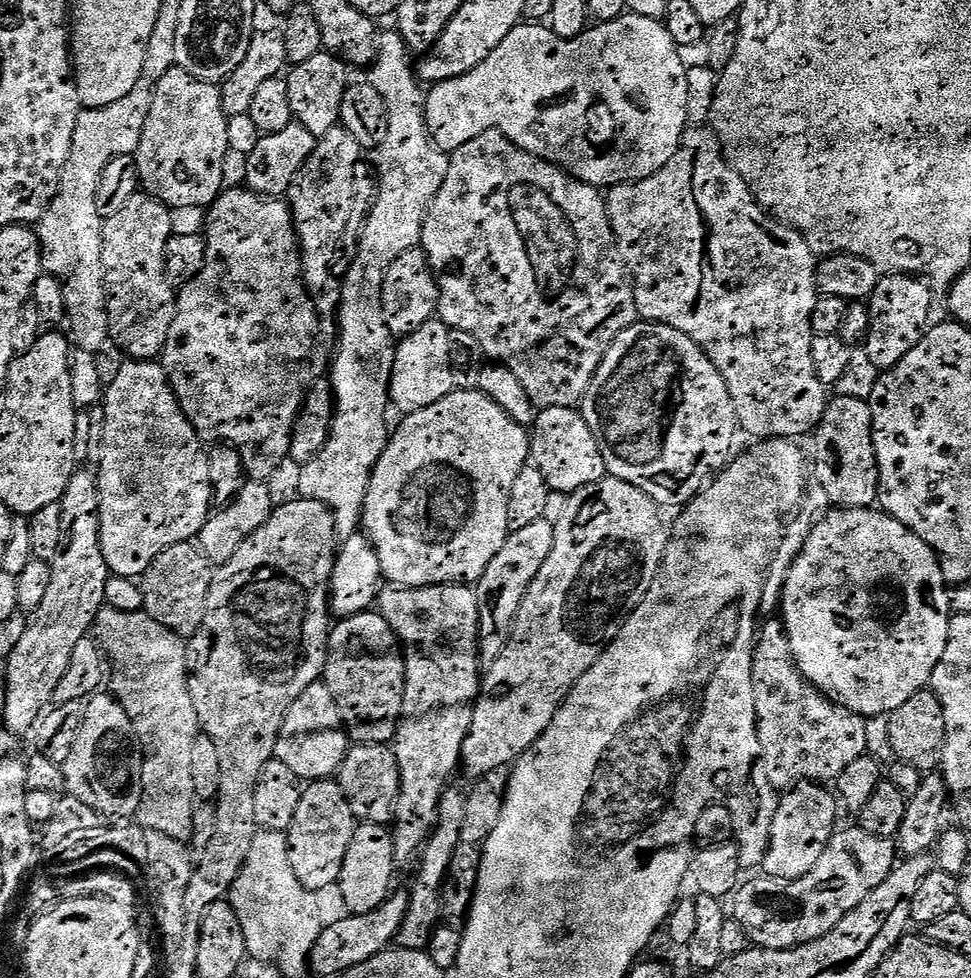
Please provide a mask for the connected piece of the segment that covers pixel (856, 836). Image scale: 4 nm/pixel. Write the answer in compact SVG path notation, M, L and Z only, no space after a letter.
M859 826L843 828L832 833L822 858L802 878L787 883L759 878L737 887L730 912L755 947L782 950L814 942L830 934L850 910L866 902L869 894L886 882L898 863L897 845L889 837L875 836Z

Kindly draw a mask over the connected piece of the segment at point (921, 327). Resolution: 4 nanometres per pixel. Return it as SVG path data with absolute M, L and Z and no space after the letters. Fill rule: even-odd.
M912 274L881 275L878 286L866 304L868 360L874 367L880 368L879 370L893 368L906 358L906 354L910 354L910 350L914 350L914 346L918 346L918 342L922 342L924 333L928 331L933 319L931 291L933 292L933 289L923 279Z

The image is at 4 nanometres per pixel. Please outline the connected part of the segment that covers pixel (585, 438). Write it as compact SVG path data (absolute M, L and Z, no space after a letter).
M542 408L530 428L530 460L546 478L553 493L571 494L579 488L597 484L606 475L604 453L593 425L579 416L576 408Z

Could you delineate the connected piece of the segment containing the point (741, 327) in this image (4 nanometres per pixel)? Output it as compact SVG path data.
M705 130L701 134L700 140L692 141L691 138L685 139L683 141L682 147L676 152L675 158L665 166L662 170L658 170L658 174L654 174L650 178L645 180L638 180L634 184L618 184L615 188L607 189L606 192L606 203L608 206L608 220L612 223L612 233L616 236L616 242L619 249L623 252L625 257L630 256L633 260L632 264L630 262L630 275L634 283L636 290L636 310L637 313L642 314L643 319L645 316L645 321L655 322L658 324L668 324L674 330L678 330L682 334L686 334L690 337L698 347L702 349L709 358L714 362L714 366L722 374L726 386L730 390L730 396L732 401L736 406L736 413L740 419L740 426L744 429L745 433L749 437L760 436L761 441L766 440L786 440L789 438L800 438L796 436L804 436L807 434L815 433L816 427L820 424L820 419L824 413L824 407L828 404L830 399L829 393L824 393L826 391L826 385L823 380L821 380L819 373L816 372L816 358L812 356L812 342L814 339L814 331L812 328L812 315L816 310L816 304L818 301L818 293L816 291L816 269L818 267L818 257L810 250L810 246L804 241L804 236L801 232L797 232L796 229L790 227L788 224L782 224L775 216L769 214L765 209L761 208L760 203L756 201L755 196L753 196L752 191L748 188L747 182L740 177L739 174L731 168L724 159L722 155L722 149L720 147L720 141L716 138L716 133L711 130Z

